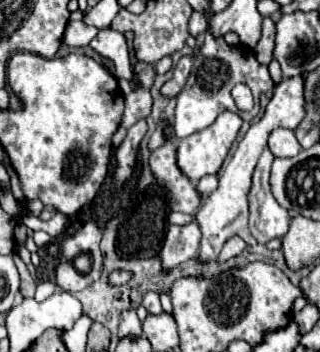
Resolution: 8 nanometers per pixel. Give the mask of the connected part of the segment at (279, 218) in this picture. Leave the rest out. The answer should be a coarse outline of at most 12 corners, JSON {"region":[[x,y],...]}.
{"region":[[265,149],[249,191],[249,229],[261,245],[283,237],[287,211],[269,193]]}

